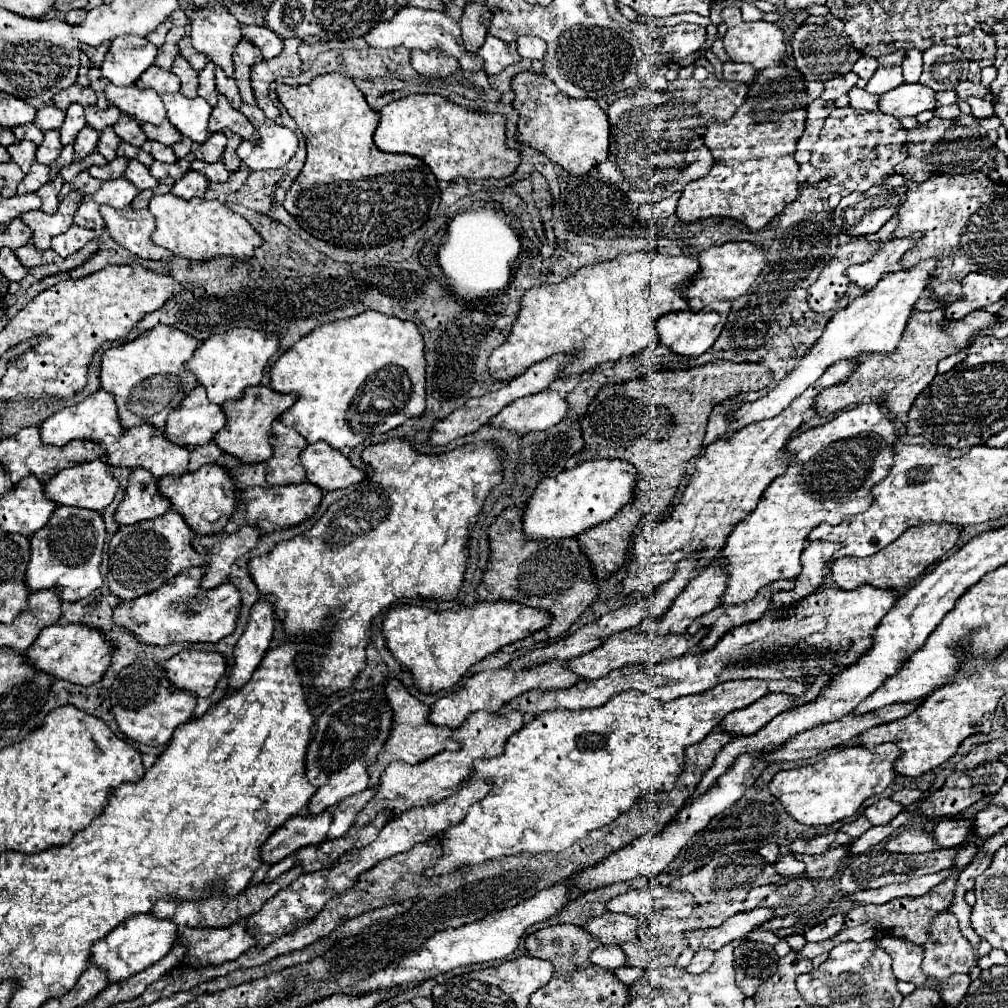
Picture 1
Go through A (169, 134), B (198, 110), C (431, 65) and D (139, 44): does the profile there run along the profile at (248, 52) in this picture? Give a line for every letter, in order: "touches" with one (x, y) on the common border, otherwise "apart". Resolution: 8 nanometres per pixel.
A: apart
B: apart
C: apart
D: apart

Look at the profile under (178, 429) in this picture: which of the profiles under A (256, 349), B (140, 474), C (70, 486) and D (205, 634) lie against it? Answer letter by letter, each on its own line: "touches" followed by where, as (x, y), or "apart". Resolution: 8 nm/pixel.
A: touches (207, 395)
B: apart
C: apart
D: apart

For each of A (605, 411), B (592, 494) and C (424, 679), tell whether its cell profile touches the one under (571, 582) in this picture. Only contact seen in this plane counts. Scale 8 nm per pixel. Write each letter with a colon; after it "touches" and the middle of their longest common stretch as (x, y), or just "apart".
A: touches (587, 558)
B: touches (538, 539)
C: touches (523, 603)

